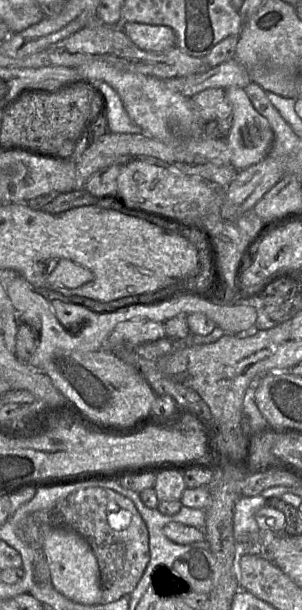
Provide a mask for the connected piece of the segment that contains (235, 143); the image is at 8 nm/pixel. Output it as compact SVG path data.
M228 87L225 92L232 105L232 125L227 135L230 166L240 171L259 163L267 156L273 143L274 134L267 119L253 107L245 89Z

